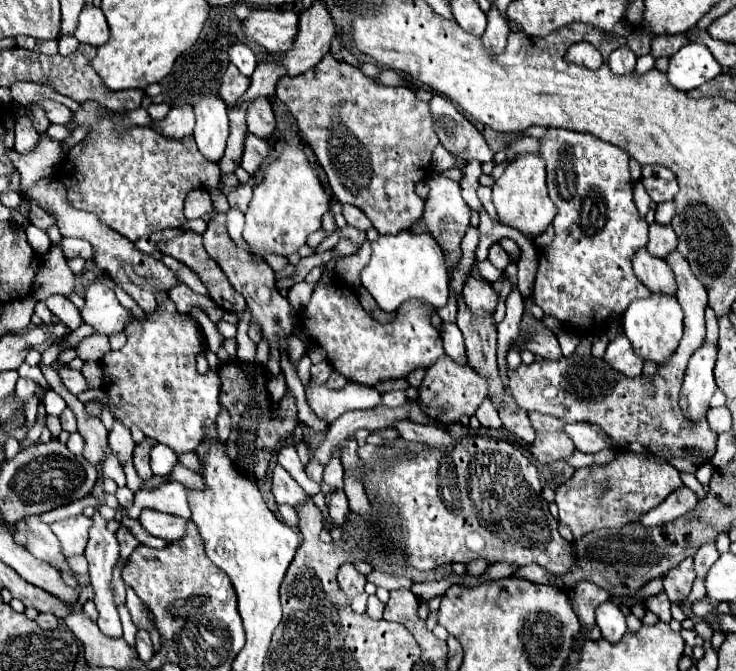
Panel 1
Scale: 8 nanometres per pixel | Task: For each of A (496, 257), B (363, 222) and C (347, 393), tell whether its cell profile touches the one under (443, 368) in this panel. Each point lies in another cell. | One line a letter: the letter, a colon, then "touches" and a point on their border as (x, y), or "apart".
A: apart
B: apart
C: apart

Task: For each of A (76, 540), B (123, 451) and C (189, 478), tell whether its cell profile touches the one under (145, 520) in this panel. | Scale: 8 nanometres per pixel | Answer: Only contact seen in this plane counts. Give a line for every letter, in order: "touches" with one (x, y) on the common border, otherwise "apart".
A: apart
B: apart
C: apart

